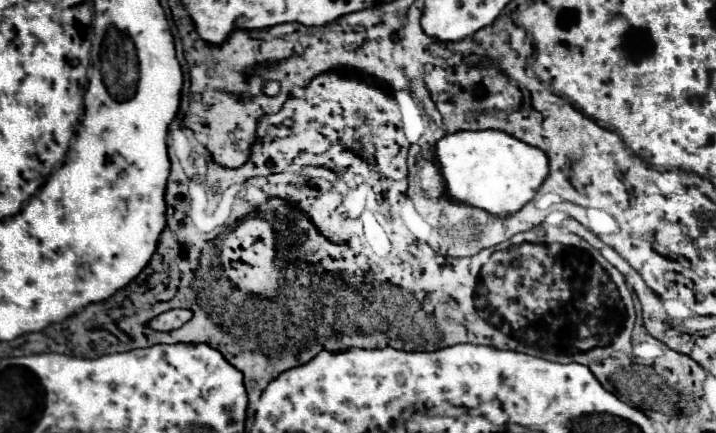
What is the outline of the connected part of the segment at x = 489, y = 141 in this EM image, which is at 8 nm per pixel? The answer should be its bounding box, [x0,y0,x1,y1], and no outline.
[434,131,548,217]

